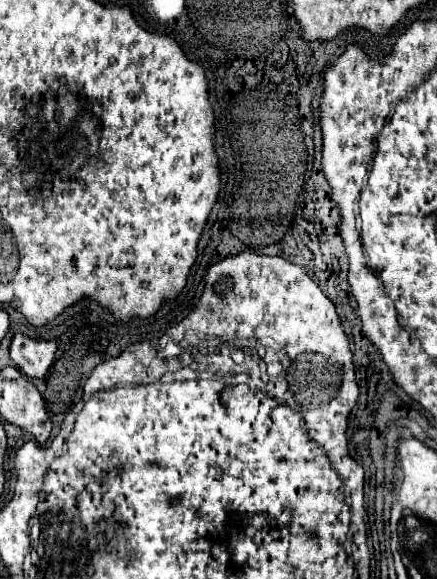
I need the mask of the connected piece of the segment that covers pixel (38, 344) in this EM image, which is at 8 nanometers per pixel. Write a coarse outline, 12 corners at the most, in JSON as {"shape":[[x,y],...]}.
{"shape":[[16,334],[10,358],[28,378],[44,378],[54,340]]}

